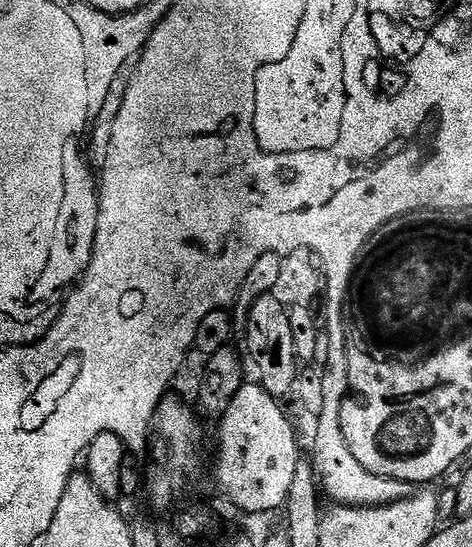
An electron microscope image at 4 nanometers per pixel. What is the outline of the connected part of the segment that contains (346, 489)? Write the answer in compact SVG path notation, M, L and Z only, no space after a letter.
M344 350L332 352L326 357L327 368L323 381L323 409L320 416L315 417L316 437L312 440L312 457L310 463L319 487L339 505L346 508L381 508L394 502L402 502L414 495L413 485L398 478L382 478L378 474L370 474L346 442L346 434L342 434L342 402L350 395L350 370L348 355Z

